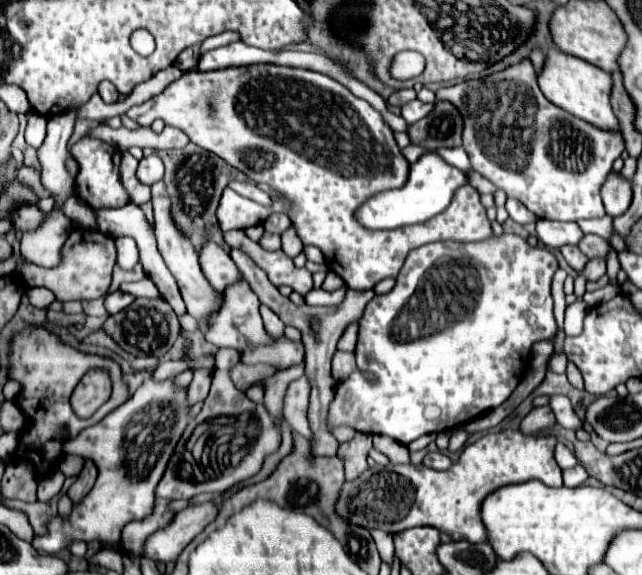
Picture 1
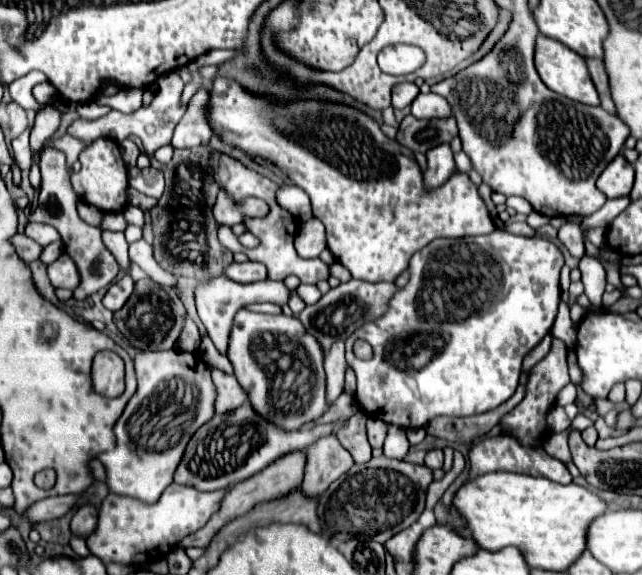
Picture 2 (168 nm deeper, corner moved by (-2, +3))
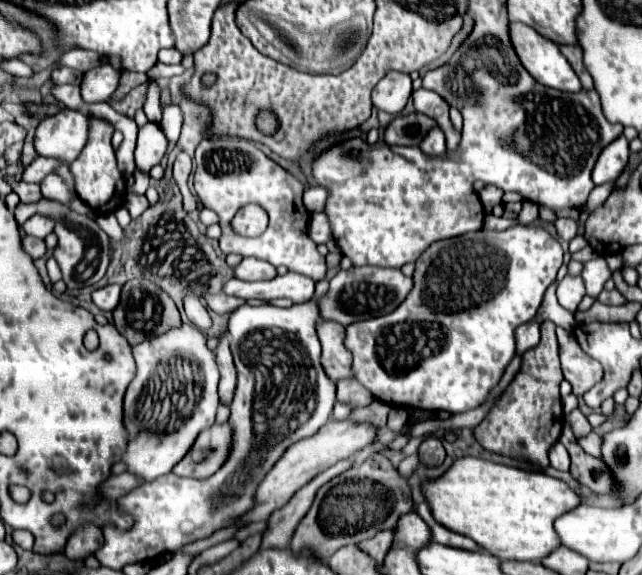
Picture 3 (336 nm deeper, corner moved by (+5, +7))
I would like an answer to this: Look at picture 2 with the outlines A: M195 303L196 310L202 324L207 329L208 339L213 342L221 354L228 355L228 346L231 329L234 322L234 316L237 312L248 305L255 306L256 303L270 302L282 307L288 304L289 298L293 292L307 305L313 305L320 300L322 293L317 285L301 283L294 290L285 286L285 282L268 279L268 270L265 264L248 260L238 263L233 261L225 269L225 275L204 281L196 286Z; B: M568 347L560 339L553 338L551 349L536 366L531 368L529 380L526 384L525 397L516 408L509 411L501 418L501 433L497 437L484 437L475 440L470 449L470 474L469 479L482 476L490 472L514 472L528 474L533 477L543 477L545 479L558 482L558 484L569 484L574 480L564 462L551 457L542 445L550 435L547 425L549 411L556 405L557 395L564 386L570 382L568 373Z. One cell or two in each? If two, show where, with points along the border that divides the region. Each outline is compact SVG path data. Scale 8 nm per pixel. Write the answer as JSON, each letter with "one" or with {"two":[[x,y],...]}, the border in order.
{"A":{"two":[[225,275],[233,280],[245,283],[267,279]]},"B":{"two":[[500,435],[510,435],[522,445],[541,447]]}}

